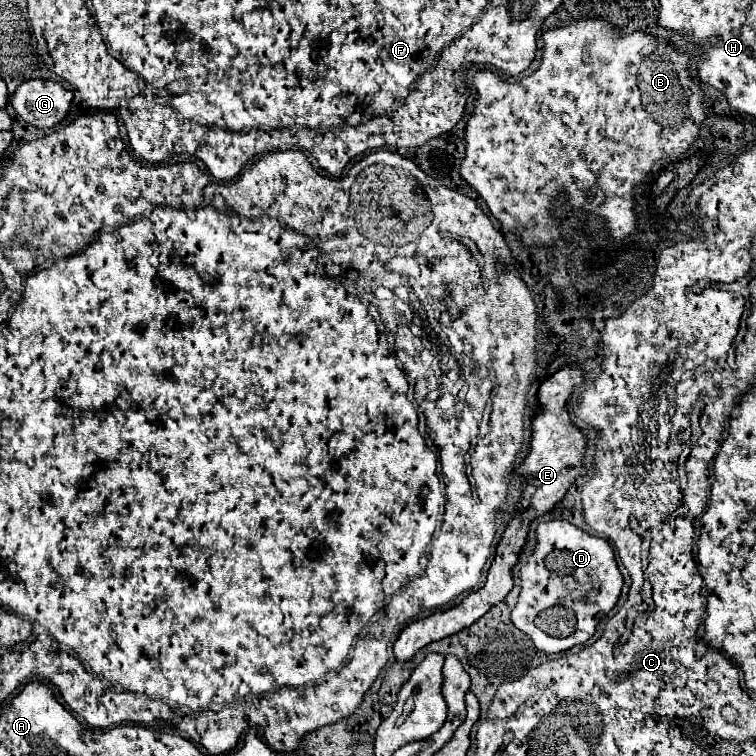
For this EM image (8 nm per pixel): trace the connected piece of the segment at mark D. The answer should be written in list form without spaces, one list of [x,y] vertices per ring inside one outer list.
[[[565,520],[541,522],[535,540],[533,554],[519,570],[521,594],[511,612],[511,622],[533,640],[537,650],[563,654],[595,634],[599,620],[619,600],[623,576],[607,540],[591,536]]]

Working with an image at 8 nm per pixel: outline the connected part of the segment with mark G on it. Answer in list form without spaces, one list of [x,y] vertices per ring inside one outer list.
[[[25,80],[17,86],[11,104],[21,120],[37,128],[51,128],[67,116],[73,92],[51,80]]]

